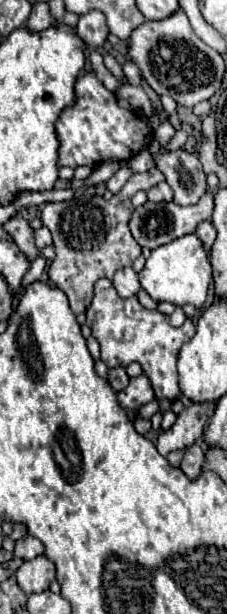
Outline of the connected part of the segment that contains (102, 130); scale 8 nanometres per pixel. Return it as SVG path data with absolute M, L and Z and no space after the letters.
M92 72L80 76L74 86L74 104L64 108L56 132L60 138L60 166L100 166L108 160L130 160L142 148L148 146L152 138L152 128L148 120L134 110L124 110L118 106L116 96L108 92L102 82L96 80Z

